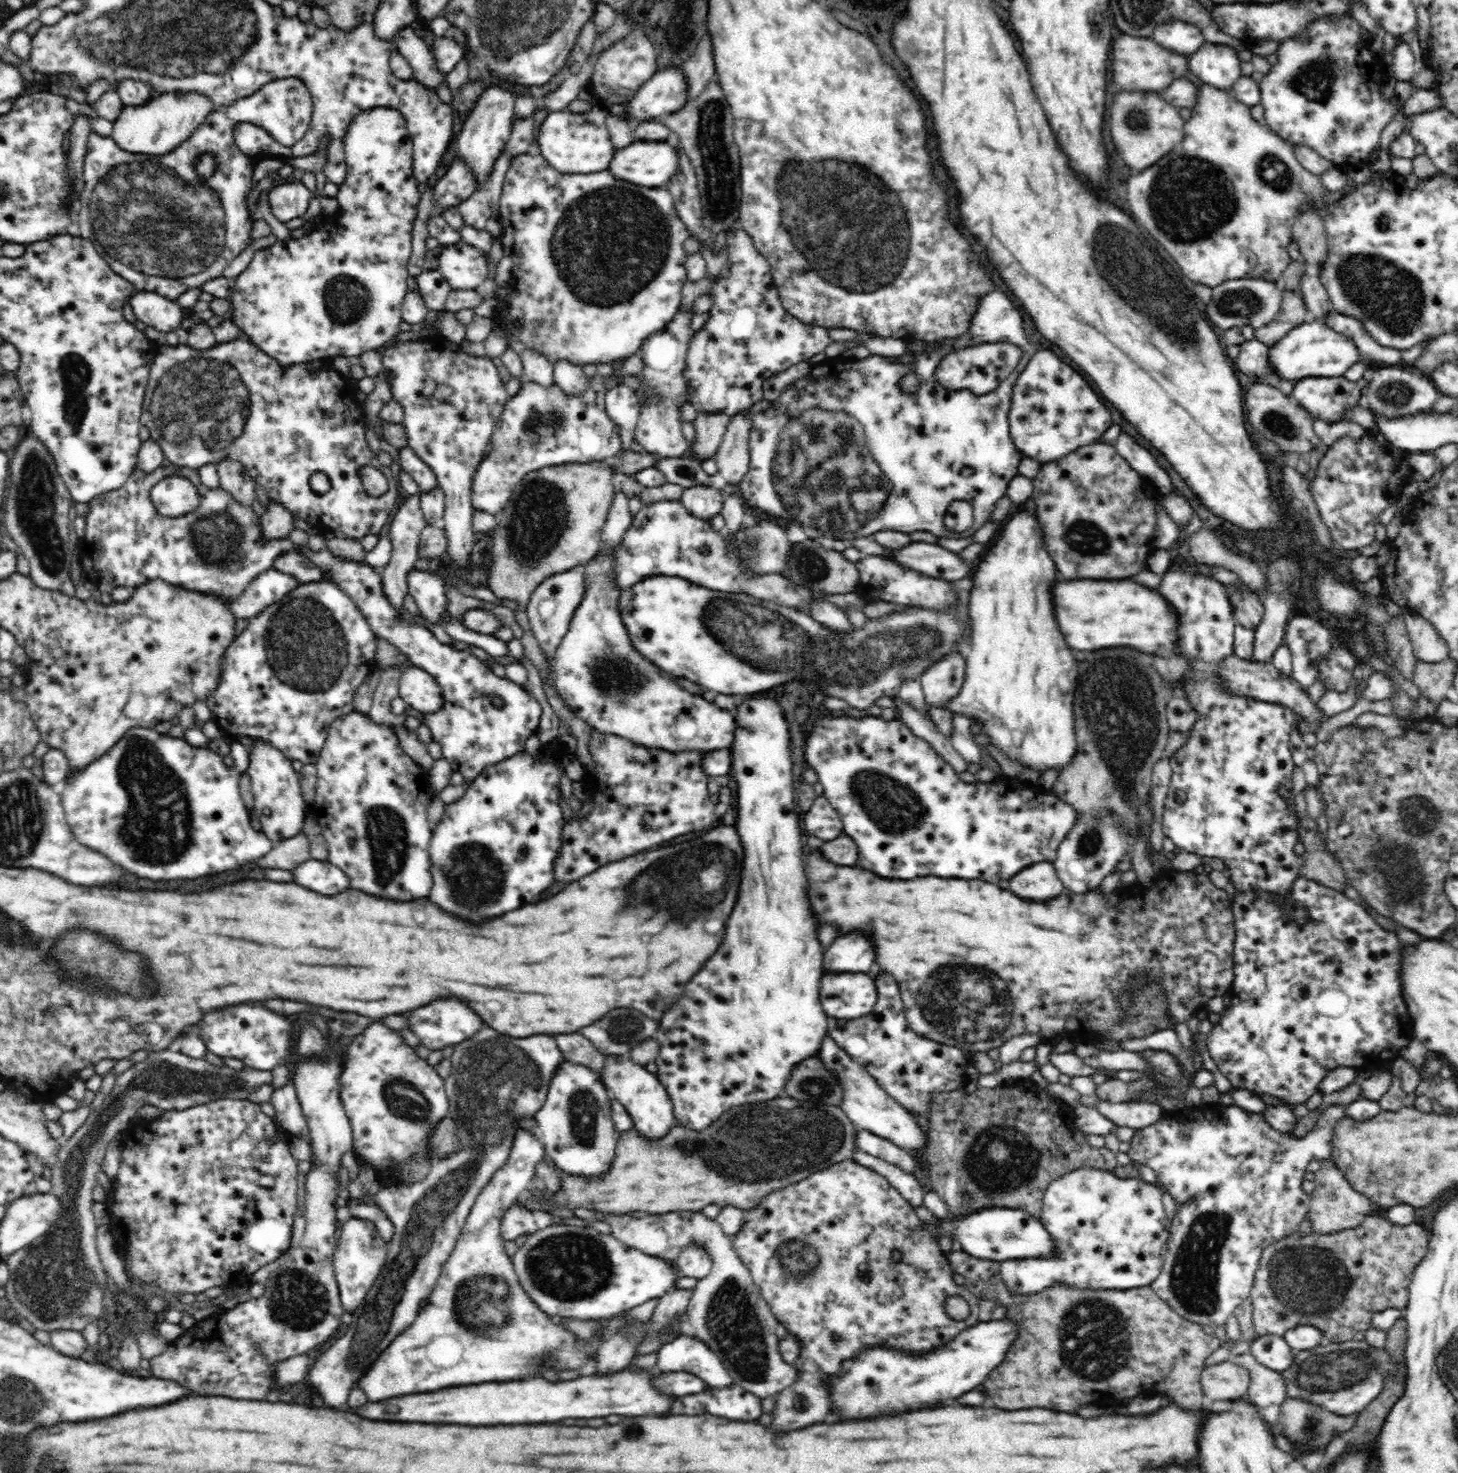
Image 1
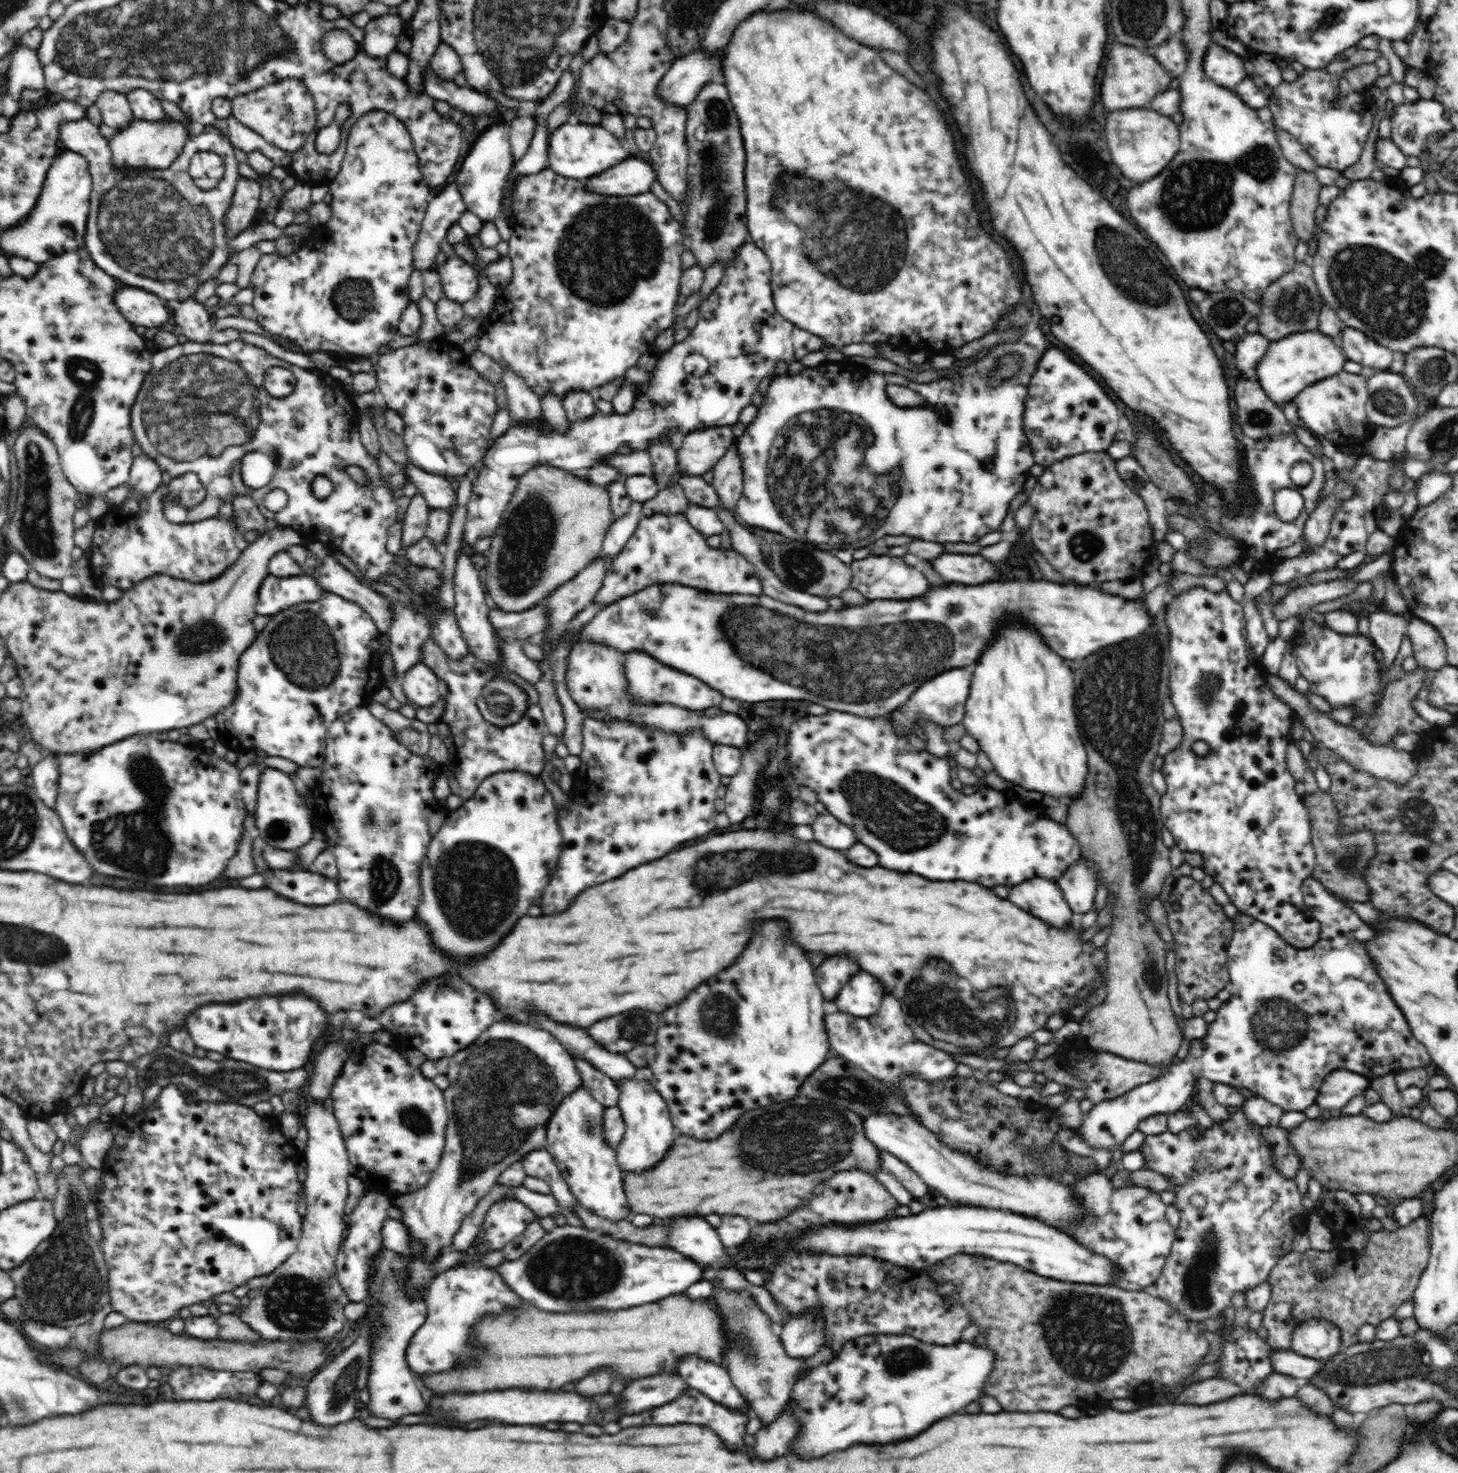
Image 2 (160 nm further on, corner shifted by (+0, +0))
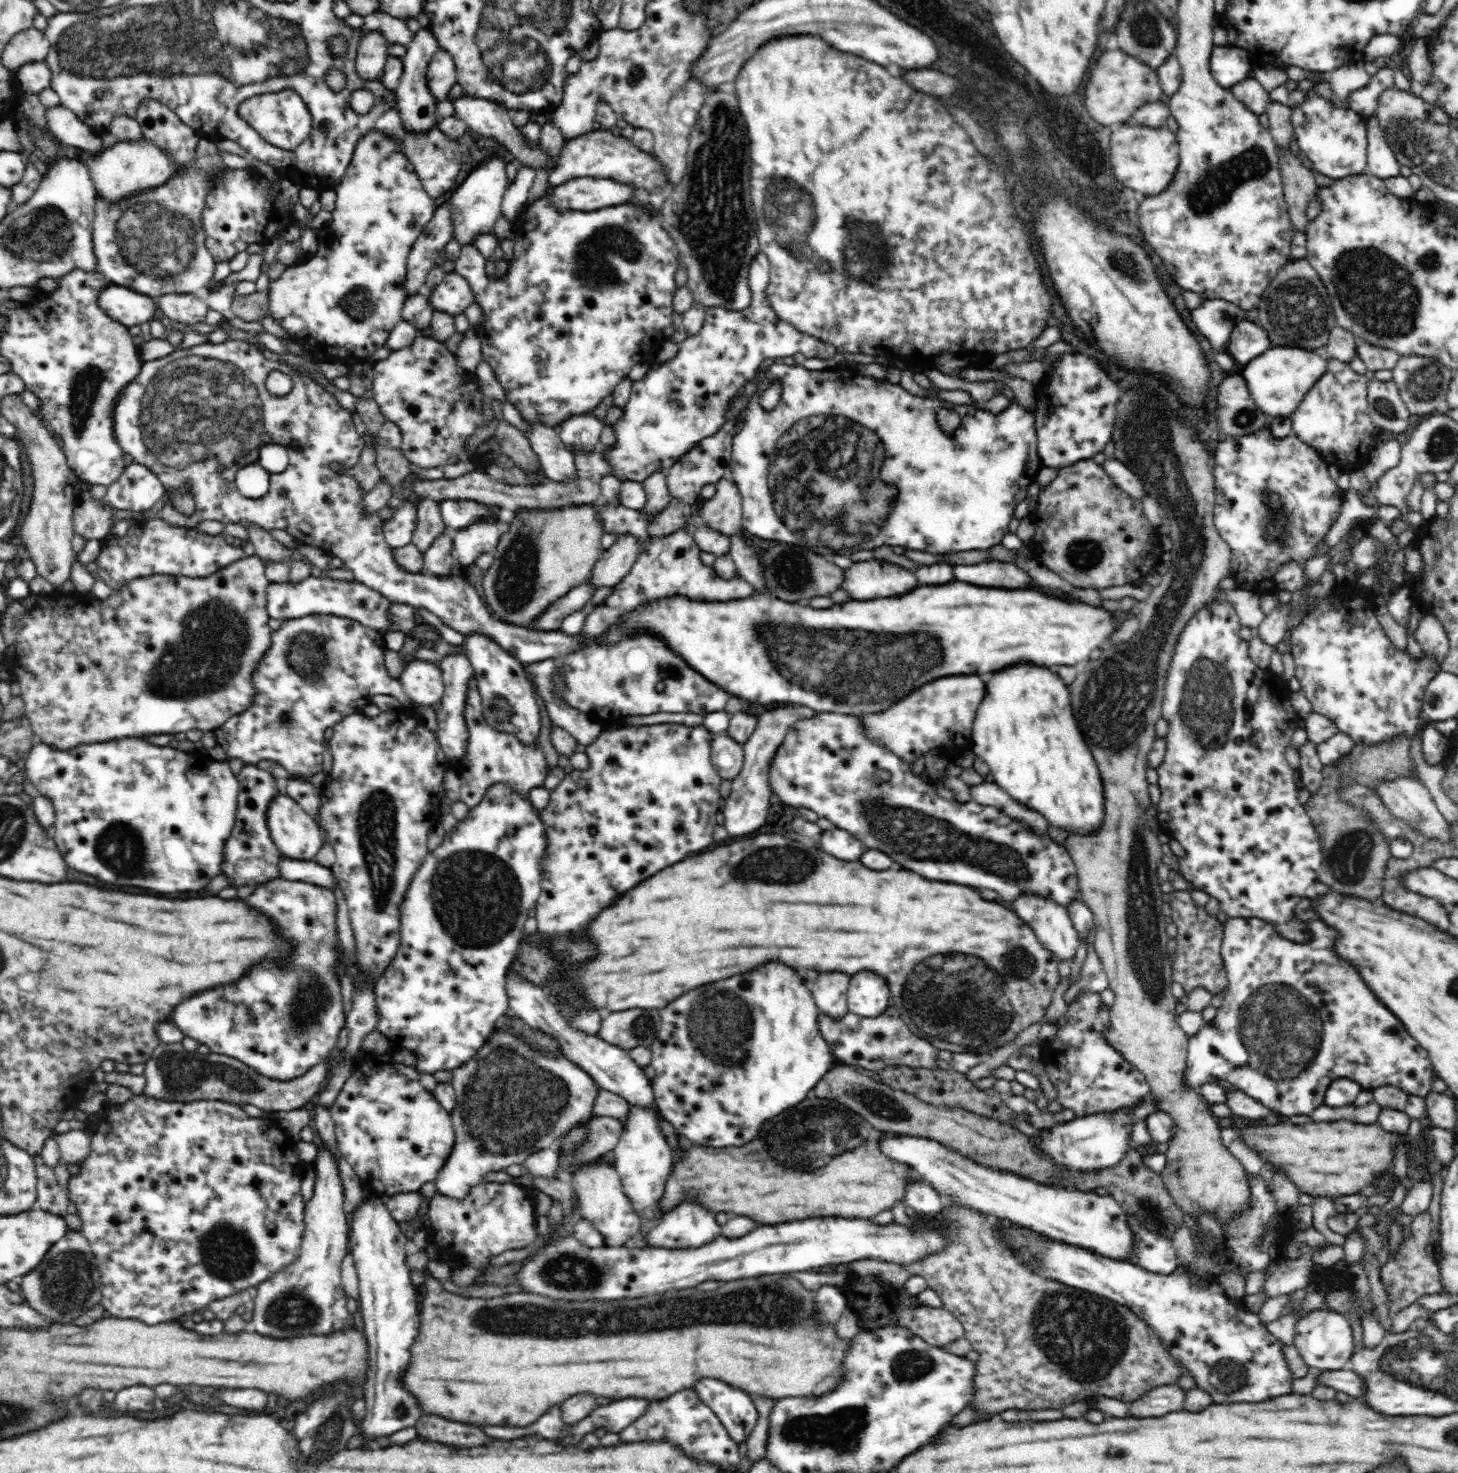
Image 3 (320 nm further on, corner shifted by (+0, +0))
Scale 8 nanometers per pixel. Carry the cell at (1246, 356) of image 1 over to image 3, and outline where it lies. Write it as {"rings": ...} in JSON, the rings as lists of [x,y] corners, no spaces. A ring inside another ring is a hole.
{"rings":[[[1249,319],[1234,326],[1227,344],[1228,354],[1232,354],[1238,364],[1248,364],[1270,347],[1268,333],[1256,321]]]}

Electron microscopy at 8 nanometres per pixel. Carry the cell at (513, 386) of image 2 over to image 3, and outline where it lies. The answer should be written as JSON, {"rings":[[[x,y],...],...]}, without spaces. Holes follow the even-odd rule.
{"rings":[[[528,422],[531,429],[524,433],[539,458],[546,478],[556,482],[576,480],[580,475],[574,463],[574,454],[565,449],[565,444],[558,437],[561,427],[552,427],[544,423]]]}

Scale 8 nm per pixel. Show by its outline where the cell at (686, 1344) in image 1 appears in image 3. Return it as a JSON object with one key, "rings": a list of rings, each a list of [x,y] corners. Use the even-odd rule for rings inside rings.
{"rings":[[[710,1378],[700,1380],[696,1384],[696,1392],[702,1402],[706,1402],[714,1411],[736,1444],[747,1440],[758,1418],[751,1396],[734,1386],[726,1386],[724,1382]]]}

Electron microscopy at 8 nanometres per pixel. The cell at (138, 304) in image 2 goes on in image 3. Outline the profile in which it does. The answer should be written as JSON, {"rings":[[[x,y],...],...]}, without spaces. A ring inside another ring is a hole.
{"rings":[[[110,284],[98,297],[100,310],[124,326],[150,322],[156,314],[157,305],[152,297],[136,293],[124,286]]]}

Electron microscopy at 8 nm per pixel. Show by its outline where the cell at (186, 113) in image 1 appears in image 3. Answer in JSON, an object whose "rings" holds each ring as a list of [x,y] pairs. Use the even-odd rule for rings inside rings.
{"rings":[[[141,137],[139,140],[118,141],[111,148],[102,150],[96,157],[86,160],[90,179],[96,187],[97,197],[104,201],[124,202],[134,194],[166,185],[176,174],[176,167],[166,152]]]}

